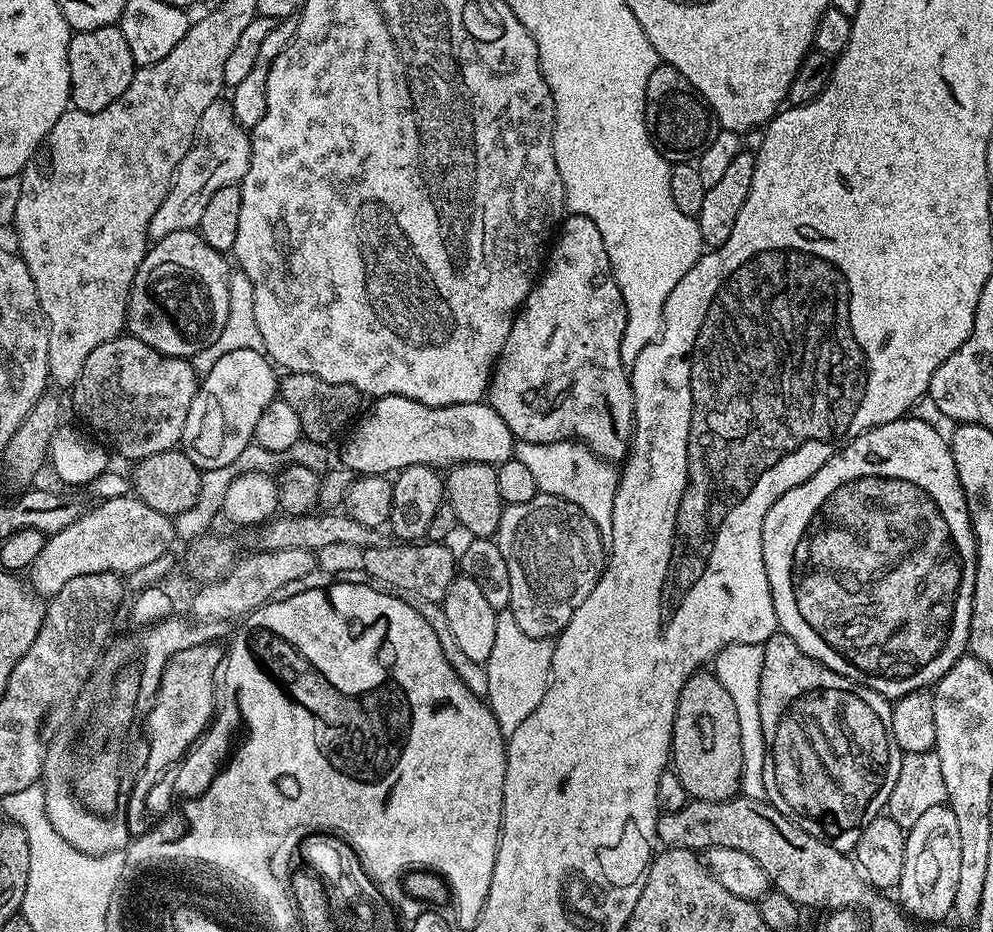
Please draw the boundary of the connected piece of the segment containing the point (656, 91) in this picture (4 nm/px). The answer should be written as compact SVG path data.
M659 63L646 82L644 121L652 144L672 164L692 162L714 135L714 117L700 91L674 66Z

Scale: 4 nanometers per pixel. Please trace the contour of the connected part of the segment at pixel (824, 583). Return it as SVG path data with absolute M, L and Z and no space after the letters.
M912 419L886 422L863 432L861 436L855 436L825 462L822 470L815 472L806 482L786 490L786 494L770 506L762 522L762 558L779 631L794 638L794 642L798 642L798 650L822 662L822 666L889 698L931 689L965 655L976 577L976 539L958 470L954 466L952 445L945 433L943 436L934 425Z

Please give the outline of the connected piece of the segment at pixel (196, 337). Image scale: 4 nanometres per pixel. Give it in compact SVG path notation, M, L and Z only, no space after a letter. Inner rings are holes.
M174 230L174 234L166 234L166 238L155 241L144 255L128 295L127 331L163 356L191 358L206 350L206 346L222 334L226 314L230 314L230 267L224 260L227 260L225 253L206 246L196 230Z

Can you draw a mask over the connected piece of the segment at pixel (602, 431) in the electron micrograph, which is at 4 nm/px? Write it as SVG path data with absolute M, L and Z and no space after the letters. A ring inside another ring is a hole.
M565 215L547 249L546 263L516 313L506 346L502 346L492 369L487 404L510 426L517 441L549 444L575 437L601 460L623 461L632 447L632 426L636 423L632 382L620 356L620 339L625 330L626 306L618 282L614 282L606 242L602 242L598 226L588 216Z

